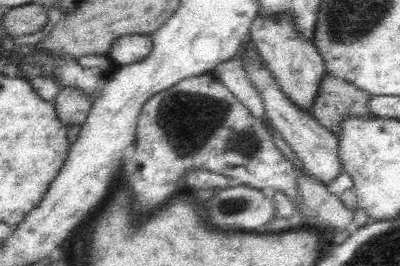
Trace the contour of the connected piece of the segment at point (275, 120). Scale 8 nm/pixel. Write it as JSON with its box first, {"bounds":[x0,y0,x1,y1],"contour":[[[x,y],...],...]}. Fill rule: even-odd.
{"bounds":[237,43,343,184],"contour":[[[251,43],[239,51],[237,56],[243,72],[247,74],[247,79],[253,82],[253,88],[263,99],[264,115],[271,122],[275,131],[289,145],[293,153],[301,160],[305,169],[311,176],[323,184],[333,181],[339,173],[343,173],[340,166],[340,159],[337,159],[337,138],[335,132],[323,127],[305,109],[296,105],[283,90],[279,89],[273,73],[265,64],[263,57],[257,52],[256,46]]]}

